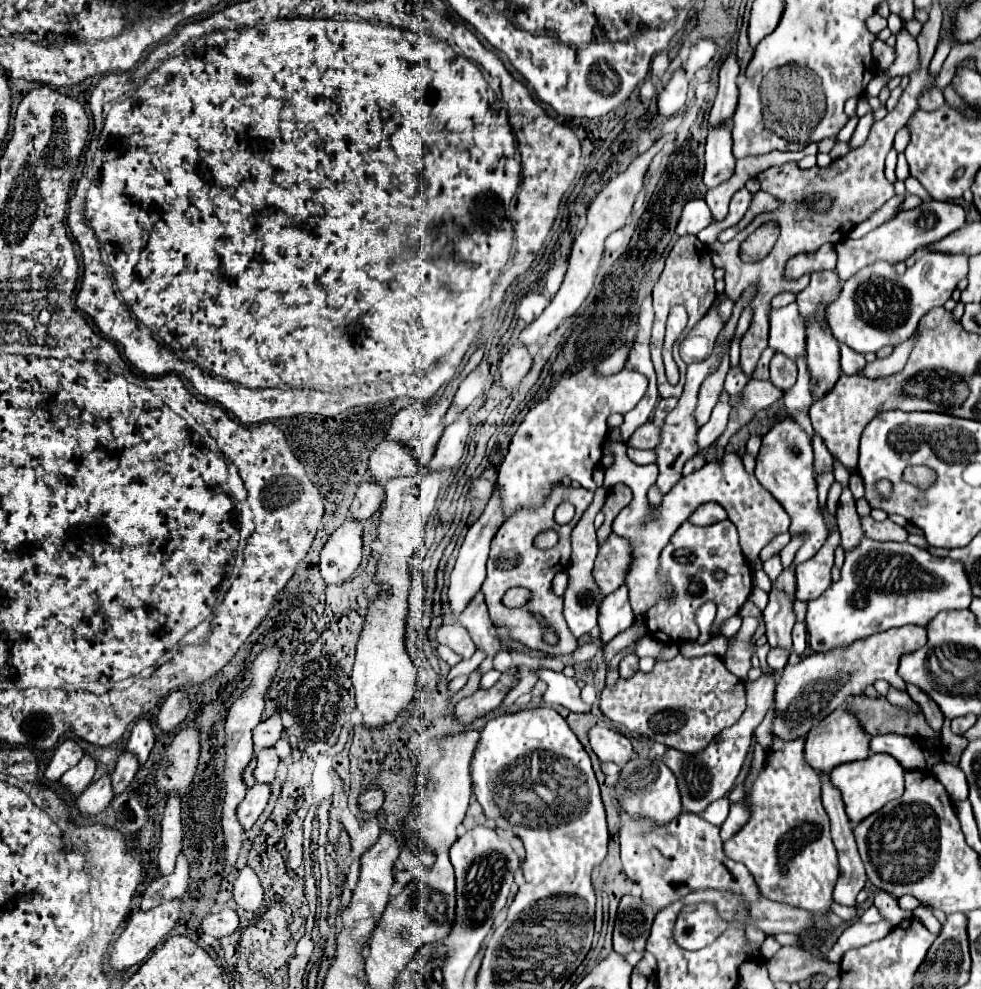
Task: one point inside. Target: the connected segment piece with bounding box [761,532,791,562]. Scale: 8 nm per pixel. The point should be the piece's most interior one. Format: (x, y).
(778, 543)

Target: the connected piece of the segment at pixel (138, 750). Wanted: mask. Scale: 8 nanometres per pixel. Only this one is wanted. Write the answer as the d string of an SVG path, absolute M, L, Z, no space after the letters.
M141 718L137 720L129 740L127 740L127 746L125 750L133 756L137 756L139 760L139 766L143 766L147 762L147 756L153 748L153 742L155 742L155 734L153 734L153 724L147 720L147 718Z

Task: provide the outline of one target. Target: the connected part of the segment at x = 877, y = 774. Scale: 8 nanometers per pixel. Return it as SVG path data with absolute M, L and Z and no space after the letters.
M871 754L865 760L859 760L859 762L853 762L853 764L841 764L837 768L833 768L833 772L829 774L829 780L841 792L847 818L853 824L859 824L869 814L881 810L887 802L891 802L895 798L901 798L901 794L903 794L903 774L905 774L905 770L901 768L901 764L893 756Z

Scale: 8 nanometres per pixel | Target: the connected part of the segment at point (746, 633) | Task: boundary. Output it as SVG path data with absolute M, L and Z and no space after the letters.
M753 616L743 618L743 626L741 626L739 634L729 640L729 648L727 648L725 656L723 656L723 662L725 662L727 670L733 672L741 680L747 678L747 672L751 668L751 664L749 664L749 658L753 656L751 638L753 638L753 634L757 630L757 624L759 624L759 620L753 618Z

